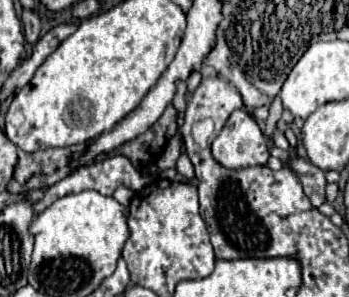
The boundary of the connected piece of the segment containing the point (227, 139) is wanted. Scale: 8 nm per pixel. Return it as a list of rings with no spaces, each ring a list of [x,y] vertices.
[[[244,109],[228,117],[224,129],[212,143],[212,155],[228,169],[266,165],[270,157],[258,123]]]

